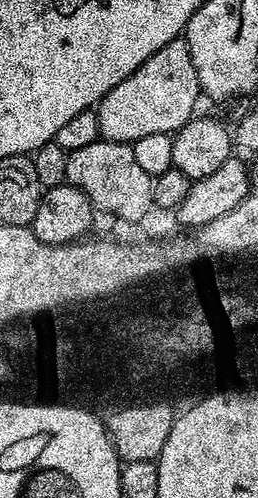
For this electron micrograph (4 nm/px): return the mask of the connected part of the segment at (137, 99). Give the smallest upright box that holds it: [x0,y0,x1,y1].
[95,38,201,145]

